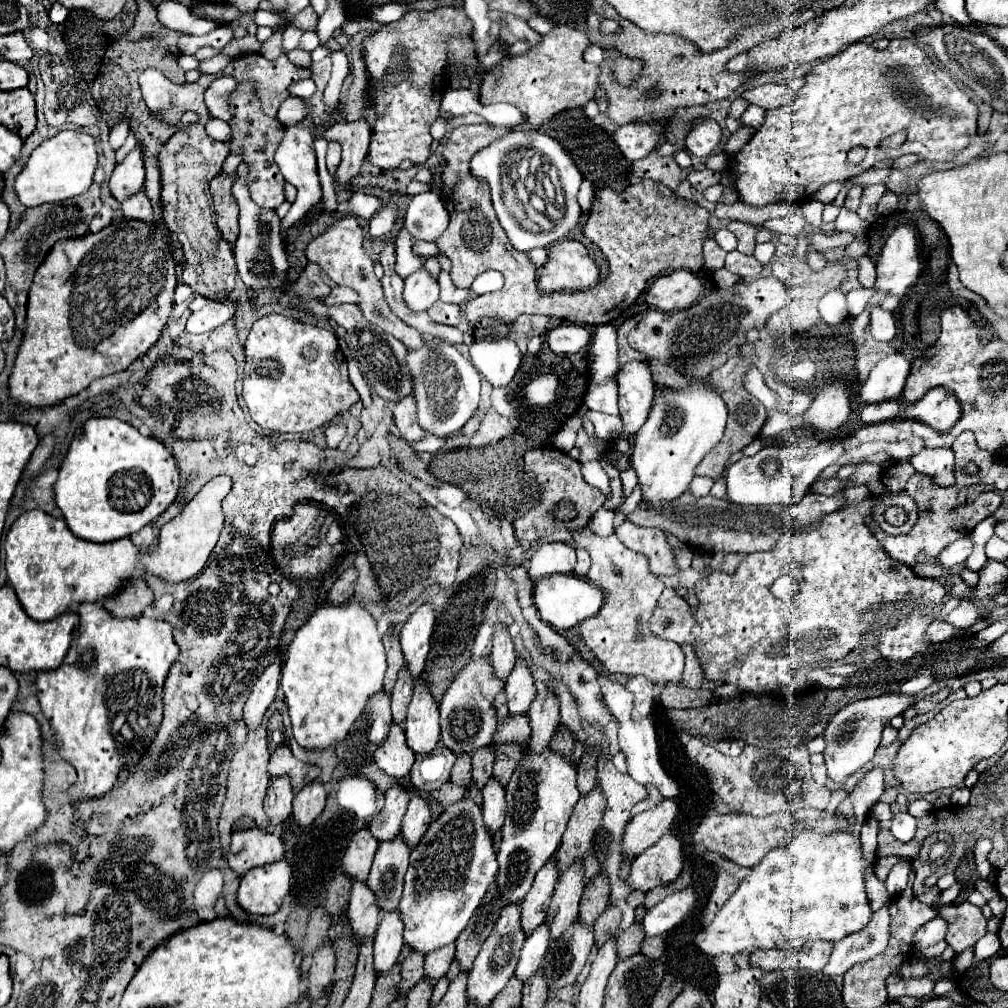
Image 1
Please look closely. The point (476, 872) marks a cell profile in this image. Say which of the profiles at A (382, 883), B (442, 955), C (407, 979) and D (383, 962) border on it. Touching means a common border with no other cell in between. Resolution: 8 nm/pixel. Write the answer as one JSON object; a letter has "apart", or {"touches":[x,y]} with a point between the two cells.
{"A":{"touches":[403,879]},"B":{"touches":[440,948]},"C":{"touches":[419,952]},"D":{"touches":[403,925]}}

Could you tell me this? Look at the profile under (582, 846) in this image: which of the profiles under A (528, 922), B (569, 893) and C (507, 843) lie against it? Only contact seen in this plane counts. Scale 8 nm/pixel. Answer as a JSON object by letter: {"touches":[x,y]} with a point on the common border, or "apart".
{"A":{"touches":[556,866]},"B":{"touches":[571,865]},"C":{"touches":[566,826]}}

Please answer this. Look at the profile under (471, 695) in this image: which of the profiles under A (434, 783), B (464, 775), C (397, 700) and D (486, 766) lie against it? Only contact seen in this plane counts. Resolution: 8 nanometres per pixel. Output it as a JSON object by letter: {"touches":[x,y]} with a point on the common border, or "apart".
{"A":{"touches":[448,748]},"B":{"touches":[463,752]},"C":"apart","D":{"touches":[478,748]}}

